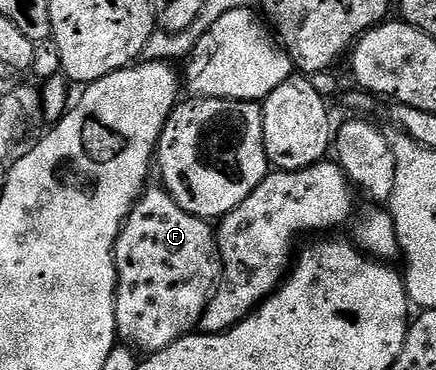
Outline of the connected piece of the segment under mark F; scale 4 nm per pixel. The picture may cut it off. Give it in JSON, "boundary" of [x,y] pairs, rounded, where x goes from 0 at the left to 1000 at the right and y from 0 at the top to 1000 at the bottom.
{"boundary":[[[372,503],[339,505],[310,543],[264,657],[264,895],[284,932],[328,957],[367,951],[417,908],[440,905],[463,878],[475,822],[507,754],[493,630],[477,597],[415,568]]]}

